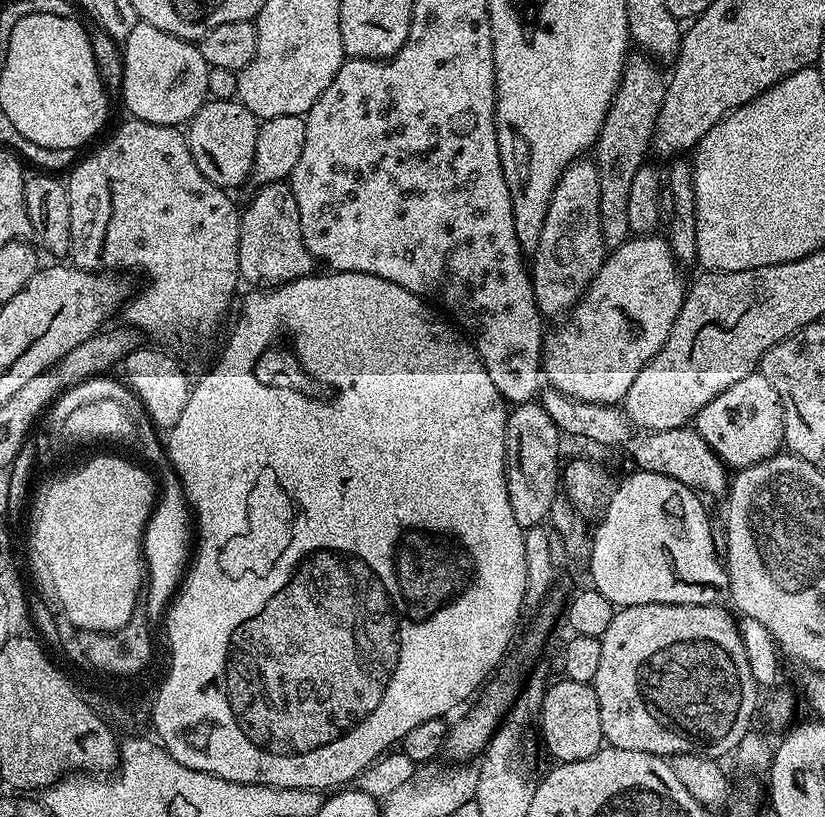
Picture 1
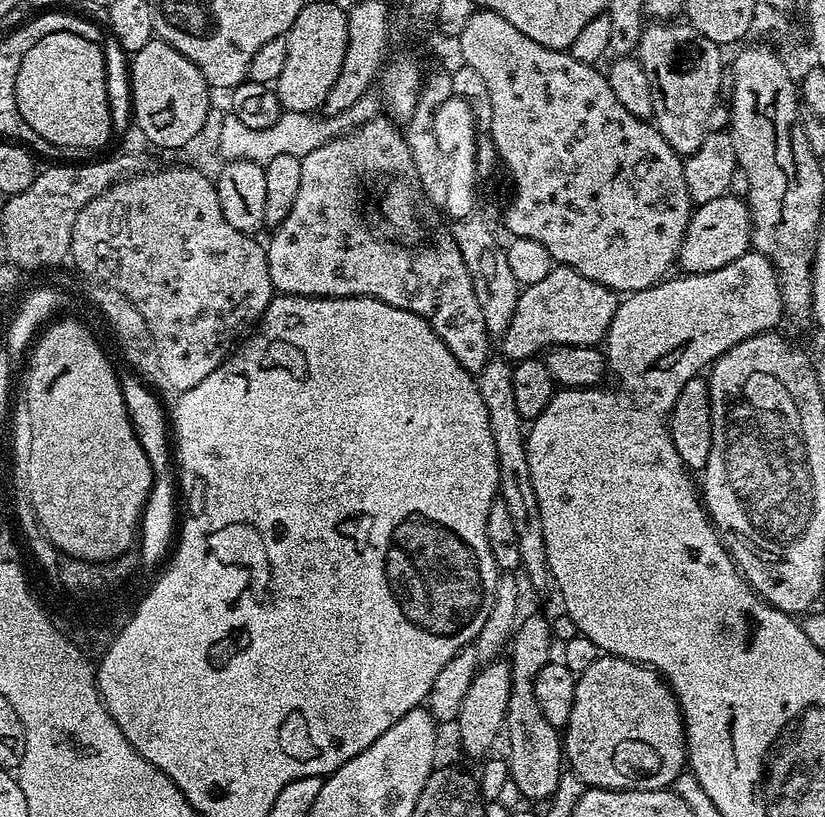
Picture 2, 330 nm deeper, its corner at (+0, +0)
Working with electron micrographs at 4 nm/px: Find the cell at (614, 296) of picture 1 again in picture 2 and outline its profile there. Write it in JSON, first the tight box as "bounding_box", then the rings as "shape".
{"bounding_box":[678,194,752,273],"shape":[[[736,194],[714,198],[714,202],[699,205],[693,211],[684,241],[680,247],[678,264],[685,273],[713,272],[746,254],[752,248],[752,215],[747,199]]]}

